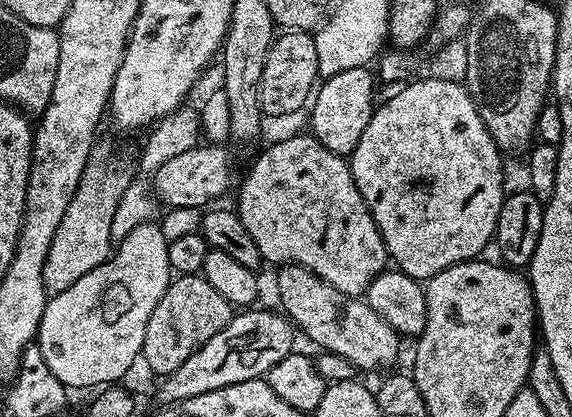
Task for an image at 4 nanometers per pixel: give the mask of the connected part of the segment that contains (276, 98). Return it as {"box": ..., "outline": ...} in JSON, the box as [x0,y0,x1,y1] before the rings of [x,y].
{"box":[259,30,319,118],"outline":[[[285,30],[273,39],[273,47],[267,52],[267,64],[263,64],[263,80],[259,84],[259,100],[262,115],[281,118],[296,110],[306,109],[319,82],[319,60],[315,53],[313,34],[304,30]]]}

